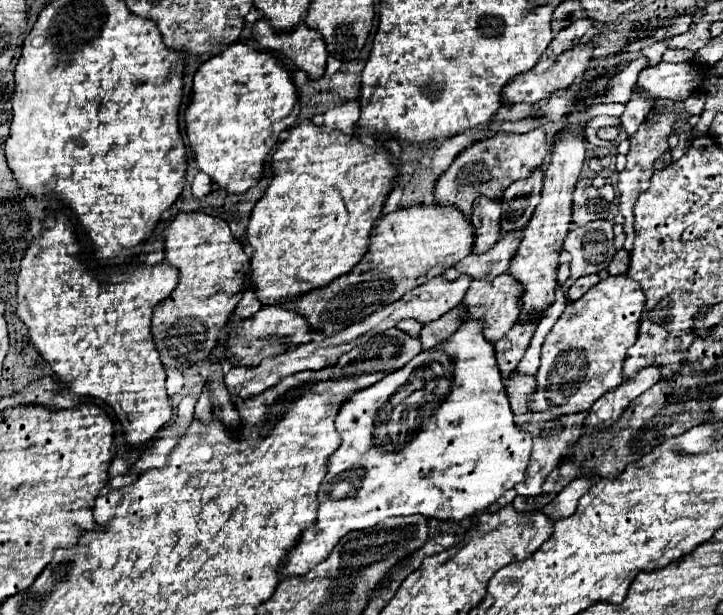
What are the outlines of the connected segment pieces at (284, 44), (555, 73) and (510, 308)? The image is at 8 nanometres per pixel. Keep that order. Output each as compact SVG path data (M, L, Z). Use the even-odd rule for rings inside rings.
M262 18L255 24L252 35L261 35L258 40L266 50L278 52L292 60L302 72L308 74L312 82L324 76L324 66L328 58L326 44L322 36L310 30L304 22L300 22L298 28L275 34L268 22Z
M580 42L576 44L576 48L562 52L556 58L548 58L548 60L540 60L540 64L536 64L536 68L532 68L530 72L524 72L520 76L516 76L506 88L504 88L504 102L508 104L518 104L518 102L526 102L526 104L534 104L538 100L548 98L554 90L558 88L566 88L570 86L576 78L584 76L584 72L588 70L588 62L592 58L592 50L594 50L594 42Z
M504 272L504 274L496 276L496 280L488 282L488 284L484 284L484 282L480 282L480 280L472 280L472 284L470 284L470 288L468 288L468 292L466 292L466 296L464 296L462 302L464 302L464 306L468 308L468 316L470 316L470 318L478 318L478 320L484 320L484 322L486 322L484 334L486 334L486 338L488 338L490 342L496 342L496 340L500 340L500 338L508 332L508 328L518 320L522 294L524 294L524 290L522 290L522 286L520 286L520 282L514 280L512 274L506 274L506 272Z

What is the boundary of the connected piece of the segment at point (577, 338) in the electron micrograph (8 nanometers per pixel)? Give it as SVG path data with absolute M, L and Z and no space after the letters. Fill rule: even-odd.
M628 274L600 280L580 300L568 302L564 314L542 344L540 368L536 374L538 392L532 398L530 410L554 416L582 412L592 408L604 392L622 384L624 356L636 342L642 310L644 292Z

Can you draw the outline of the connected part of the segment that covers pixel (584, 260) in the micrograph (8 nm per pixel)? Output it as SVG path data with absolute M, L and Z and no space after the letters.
M594 220L592 224L584 226L572 222L572 228L564 240L564 250L572 256L570 282L584 274L608 268L612 256L616 254L612 238L612 222L608 220Z

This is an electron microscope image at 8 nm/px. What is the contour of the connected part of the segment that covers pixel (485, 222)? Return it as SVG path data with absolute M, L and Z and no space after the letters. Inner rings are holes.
M476 198L470 216L476 232L476 242L472 252L480 254L490 250L490 246L500 238L500 210L502 210L502 200Z

